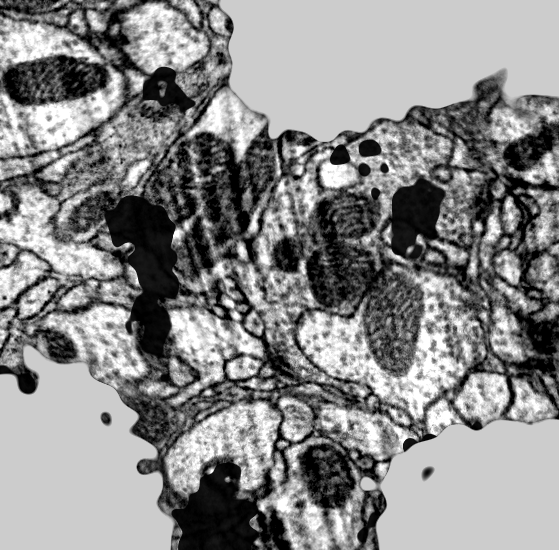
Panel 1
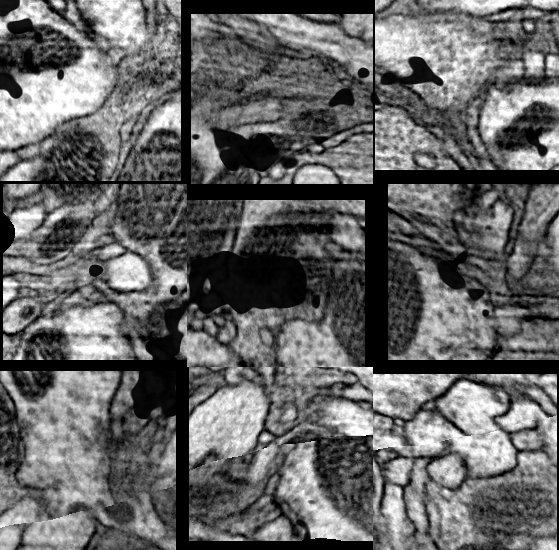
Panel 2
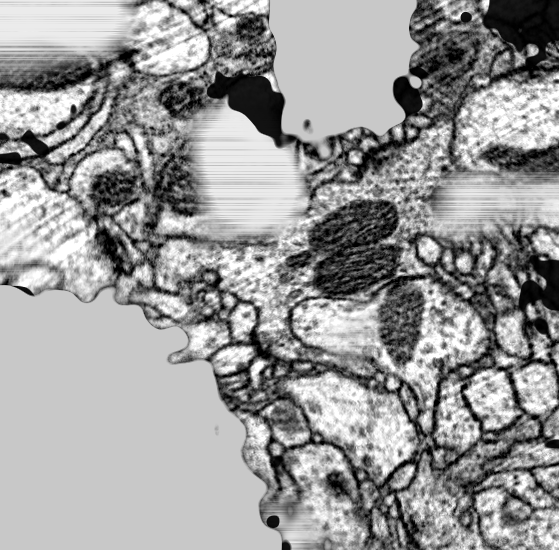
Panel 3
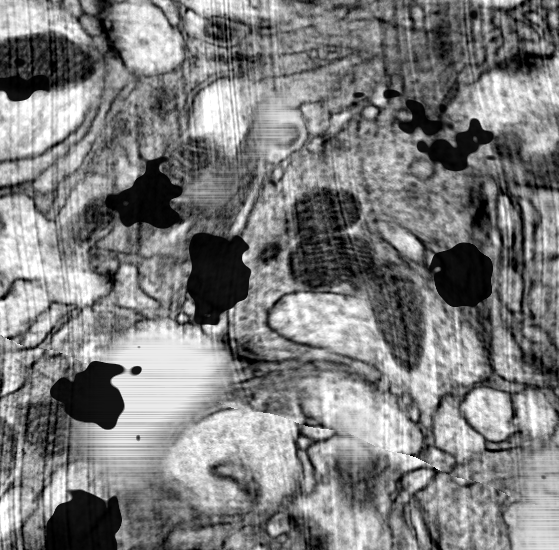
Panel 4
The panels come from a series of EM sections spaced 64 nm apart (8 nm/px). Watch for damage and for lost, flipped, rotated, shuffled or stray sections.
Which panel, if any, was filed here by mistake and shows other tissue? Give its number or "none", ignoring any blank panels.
none

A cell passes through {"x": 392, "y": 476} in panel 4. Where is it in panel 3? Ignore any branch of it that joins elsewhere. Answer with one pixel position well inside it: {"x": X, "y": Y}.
{"x": 370, "y": 495}

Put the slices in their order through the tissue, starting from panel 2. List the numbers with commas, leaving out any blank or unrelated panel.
2, 1, 4, 3

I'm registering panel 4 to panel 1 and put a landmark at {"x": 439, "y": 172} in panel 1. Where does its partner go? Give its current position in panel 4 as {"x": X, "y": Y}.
{"x": 418, "y": 167}

